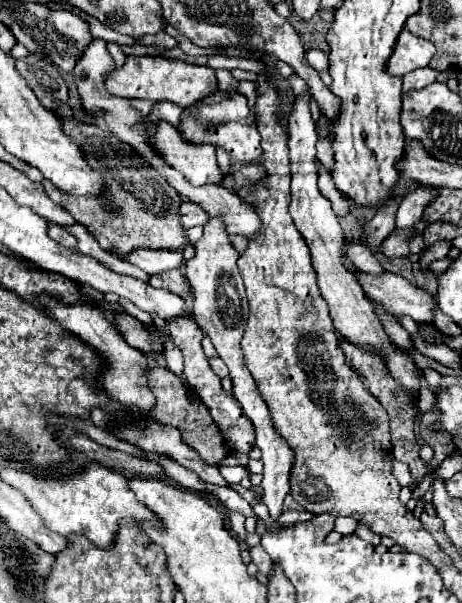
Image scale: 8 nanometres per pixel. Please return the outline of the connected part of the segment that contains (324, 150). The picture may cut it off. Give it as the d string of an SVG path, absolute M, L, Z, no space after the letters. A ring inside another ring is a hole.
M318 139L316 144L316 150L317 150L317 159L323 164L328 170L331 169L331 167L334 164L334 158L333 158L333 150L332 150L332 144L330 143L330 140L327 139Z

